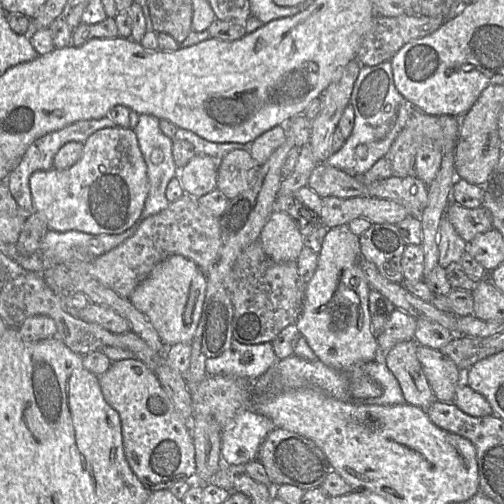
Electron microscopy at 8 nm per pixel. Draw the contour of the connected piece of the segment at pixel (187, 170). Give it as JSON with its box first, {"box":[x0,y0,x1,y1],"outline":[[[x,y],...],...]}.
{"box":[178,154,218,197],"outline":[[[196,154],[184,167],[179,168],[178,177],[185,194],[202,197],[216,189],[218,162],[203,154]]]}

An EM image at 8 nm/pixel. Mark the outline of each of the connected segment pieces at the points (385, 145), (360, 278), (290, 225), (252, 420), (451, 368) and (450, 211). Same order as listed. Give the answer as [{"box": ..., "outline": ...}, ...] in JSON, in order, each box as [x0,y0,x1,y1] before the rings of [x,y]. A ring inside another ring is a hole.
[{"box":[324,61,414,176],"outline":[[[390,61],[361,67],[350,103],[355,114],[352,133],[344,145],[337,152],[330,154],[324,163],[351,175],[363,176],[387,154],[414,108],[396,88]]]},{"box":[295,225,382,399],"outline":[[[348,225],[328,229],[319,252],[317,269],[305,288],[302,312],[295,323],[318,360],[331,368],[353,372],[350,383],[353,399],[376,398],[382,394],[380,385],[360,374],[358,368],[381,355],[371,328],[371,287],[360,265],[360,258],[359,236]]]},{"box":[258,210,304,263],"outline":[[[274,210],[258,239],[271,260],[286,263],[297,261],[304,247],[303,237],[297,222],[290,215]]]},{"box":[221,409,275,468],"outline":[[[251,409],[240,410],[221,433],[221,462],[228,467],[243,468],[246,463],[257,459],[262,441],[275,428],[275,424],[266,416]]]},{"box":[417,345,460,402],"outline":[[[418,345],[417,357],[439,402],[453,402],[460,384],[460,369],[438,349]]]},{"box":[446,203,494,243],"outline":[[[450,203],[446,209],[446,216],[467,243],[478,235],[494,229],[492,214],[485,207],[469,209],[457,203]]]}]

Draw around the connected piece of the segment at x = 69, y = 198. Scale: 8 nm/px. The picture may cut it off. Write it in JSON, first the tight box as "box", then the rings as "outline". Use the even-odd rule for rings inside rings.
{"box":[30,128,149,234],"outline":[[[103,128],[83,142],[79,160],[66,169],[52,167],[30,177],[33,210],[40,212],[48,229],[89,234],[120,234],[139,219],[149,192],[147,165],[132,129]]]}

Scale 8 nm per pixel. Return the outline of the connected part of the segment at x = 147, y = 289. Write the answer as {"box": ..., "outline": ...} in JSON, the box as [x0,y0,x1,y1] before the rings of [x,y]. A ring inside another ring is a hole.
{"box":[129,255,207,345],"outline":[[[171,255],[159,262],[132,291],[129,300],[144,313],[164,345],[191,343],[199,323],[207,288],[204,271],[182,255]]]}

